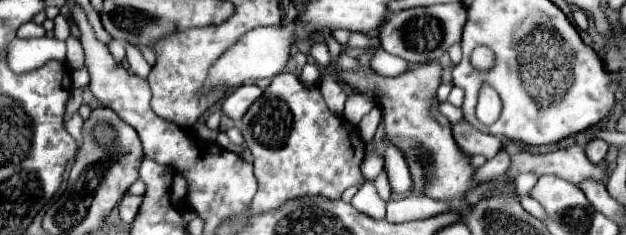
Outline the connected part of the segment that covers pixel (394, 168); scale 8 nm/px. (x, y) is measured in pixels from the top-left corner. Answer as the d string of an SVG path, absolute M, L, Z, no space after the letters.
M389 146L384 153L384 169L389 178L389 186L393 194L407 194L411 188L411 176L407 170L407 162L403 162L403 154Z

